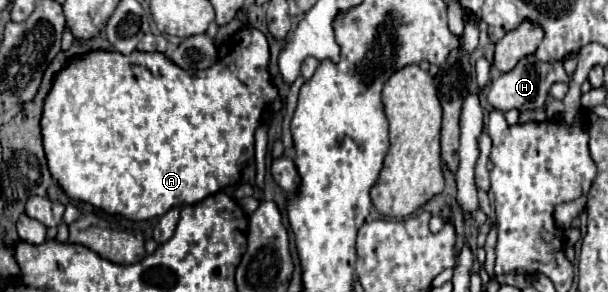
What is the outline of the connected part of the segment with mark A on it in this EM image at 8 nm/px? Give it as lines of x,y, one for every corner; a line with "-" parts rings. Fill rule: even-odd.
242,26
238,32
234,32
220,48
218,48
218,60
214,66
206,70
182,70
172,60
168,60
160,52
138,52
132,54
120,54
120,52
90,52
82,58
72,60
54,80
54,86
48,94
48,100
44,102
44,120
42,120
42,136
44,136
44,150
48,156
48,166
52,168
52,176
60,182
62,190
74,198
88,202
104,212
120,214
130,220
150,220
158,218
170,208
188,206
188,204
200,204
206,196
212,196
228,186
234,186
240,182
244,166
254,158
254,132
262,124
264,112
276,114
282,108
282,100
278,96
278,88
272,84
272,74
268,72
268,40
266,36
252,28

